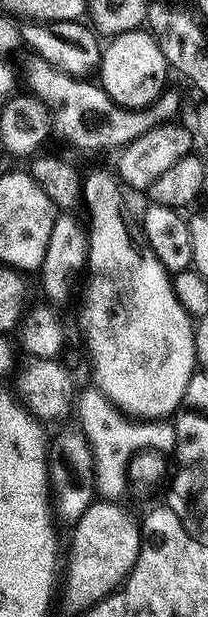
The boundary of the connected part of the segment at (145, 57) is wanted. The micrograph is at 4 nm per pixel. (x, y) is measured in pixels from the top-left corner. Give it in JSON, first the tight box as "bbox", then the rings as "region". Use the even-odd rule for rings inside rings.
{"bbox":[97,28,169,109],"region":[[[142,28],[117,34],[102,46],[102,57],[97,68],[98,80],[115,104],[125,109],[144,109],[146,105],[154,103],[168,88],[167,73],[169,66],[161,47],[155,37]]]}

